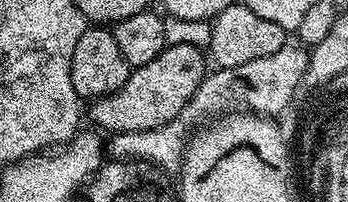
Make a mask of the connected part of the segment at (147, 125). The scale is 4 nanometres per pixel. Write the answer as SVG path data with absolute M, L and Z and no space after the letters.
M172 42L162 50L162 54L158 54L158 58L154 58L154 62L146 62L146 66L131 69L126 82L118 91L91 101L92 120L97 124L95 127L105 128L108 134L115 134L154 130L170 122L188 105L204 81L206 56L201 49L200 52L192 44Z

